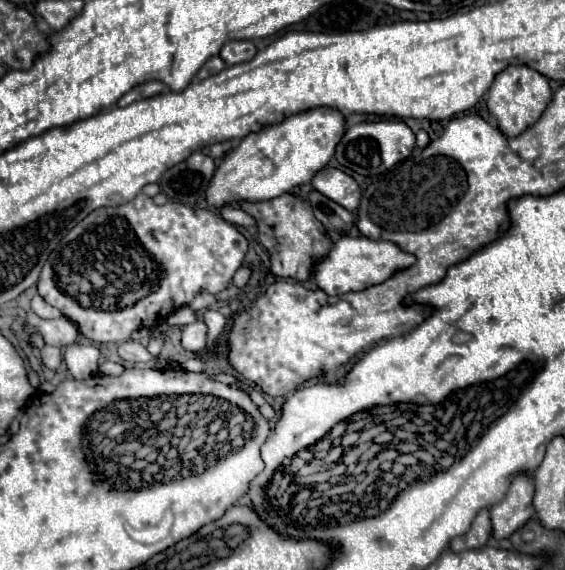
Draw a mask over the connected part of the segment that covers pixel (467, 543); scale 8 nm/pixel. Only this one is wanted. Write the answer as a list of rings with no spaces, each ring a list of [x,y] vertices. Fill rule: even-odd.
[[[489,508],[479,510],[479,514],[475,516],[469,532],[465,532],[463,536],[455,538],[451,542],[451,550],[461,552],[461,550],[473,550],[473,548],[481,548],[487,544],[487,538],[491,534],[491,516],[489,516]]]

